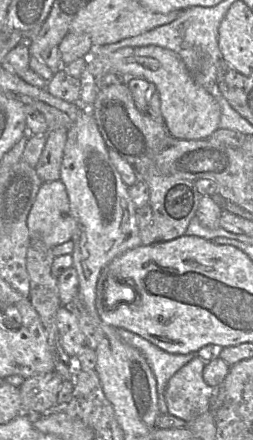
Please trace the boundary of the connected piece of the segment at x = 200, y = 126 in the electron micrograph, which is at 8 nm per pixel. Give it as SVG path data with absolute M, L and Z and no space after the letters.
M159 46L124 47L107 55L87 58L81 79L94 80L106 73L147 80L159 94L164 124L170 136L182 140L209 138L219 129L221 110L214 97L199 84L180 56Z

